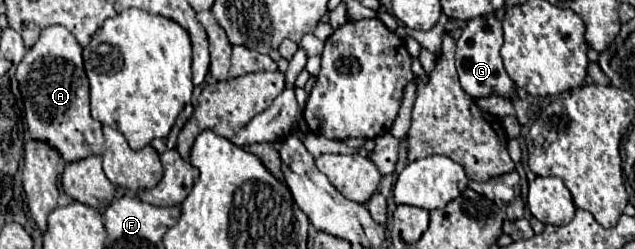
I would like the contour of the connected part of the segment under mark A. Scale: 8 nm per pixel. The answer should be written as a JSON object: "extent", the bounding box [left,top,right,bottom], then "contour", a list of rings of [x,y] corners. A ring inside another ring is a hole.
{"extent":[16,25,104,163],"contour":[[[50,25],[40,33],[38,43],[32,49],[28,49],[24,59],[20,61],[20,65],[16,69],[16,79],[20,83],[26,123],[28,123],[32,139],[48,141],[50,145],[54,145],[60,151],[60,155],[68,163],[84,159],[86,155],[102,155],[102,151],[104,151],[102,123],[92,119],[92,115],[90,115],[90,85],[88,85],[88,77],[86,77],[84,65],[82,65],[82,47],[78,45],[74,35],[66,27]]]}

